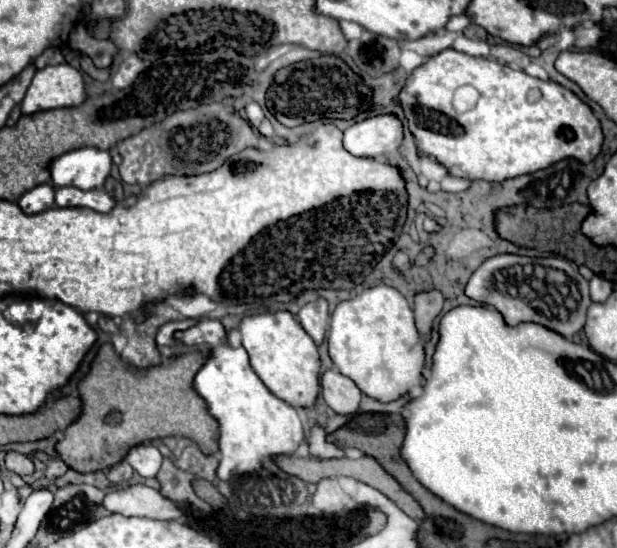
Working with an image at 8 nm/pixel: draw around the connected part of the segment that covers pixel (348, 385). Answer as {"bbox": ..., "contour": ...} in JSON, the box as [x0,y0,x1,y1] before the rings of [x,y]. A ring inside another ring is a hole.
{"bbox":[322,370,362,416],"contour":[[[336,370],[322,374],[322,396],[326,404],[340,416],[354,416],[362,404],[360,388]]]}

